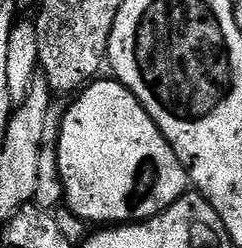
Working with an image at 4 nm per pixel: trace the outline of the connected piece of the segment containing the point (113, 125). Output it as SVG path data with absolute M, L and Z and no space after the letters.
M95 80L73 99L70 111L62 118L62 131L56 134L58 168L65 190L64 202L78 218L98 224L145 222L164 213L188 190L188 167L168 144L160 128L136 100L127 86L117 80Z

